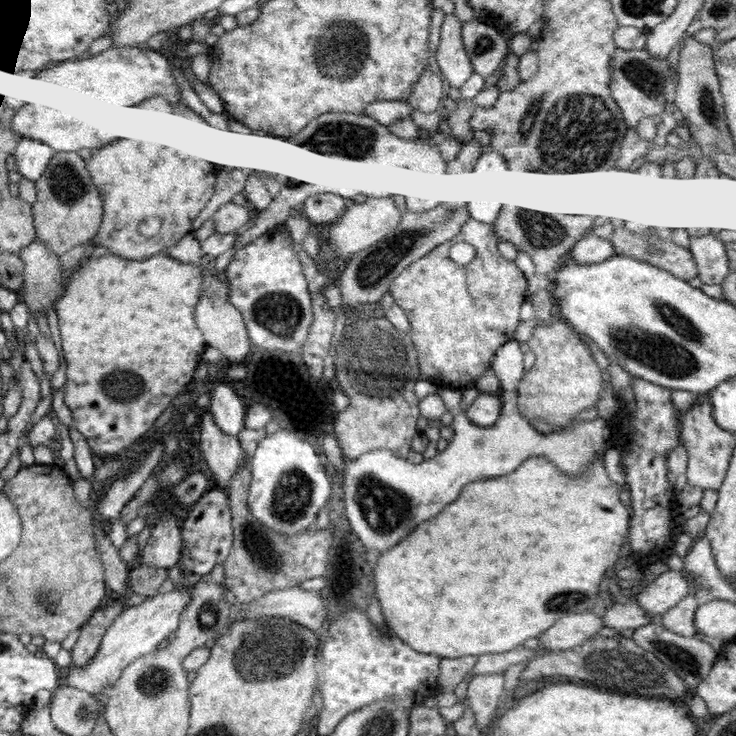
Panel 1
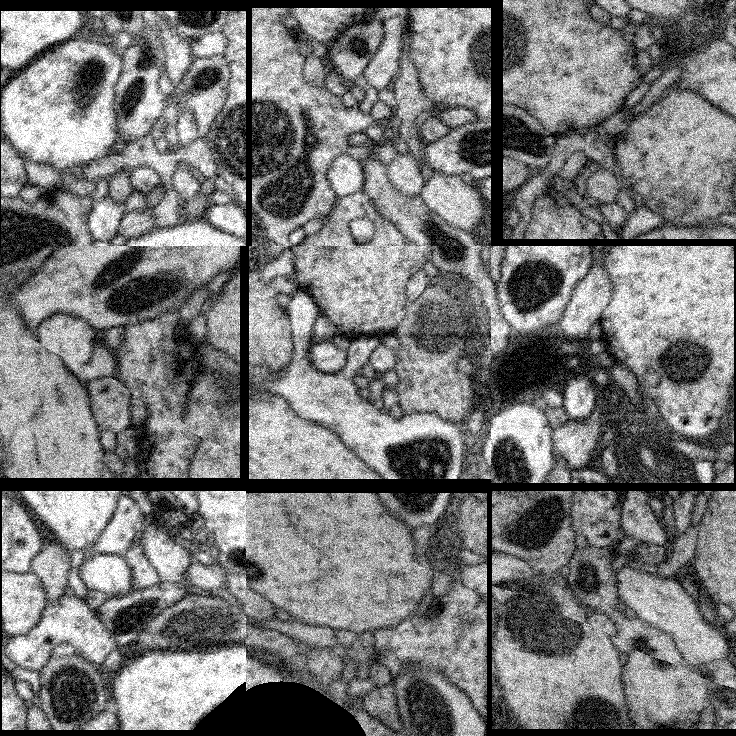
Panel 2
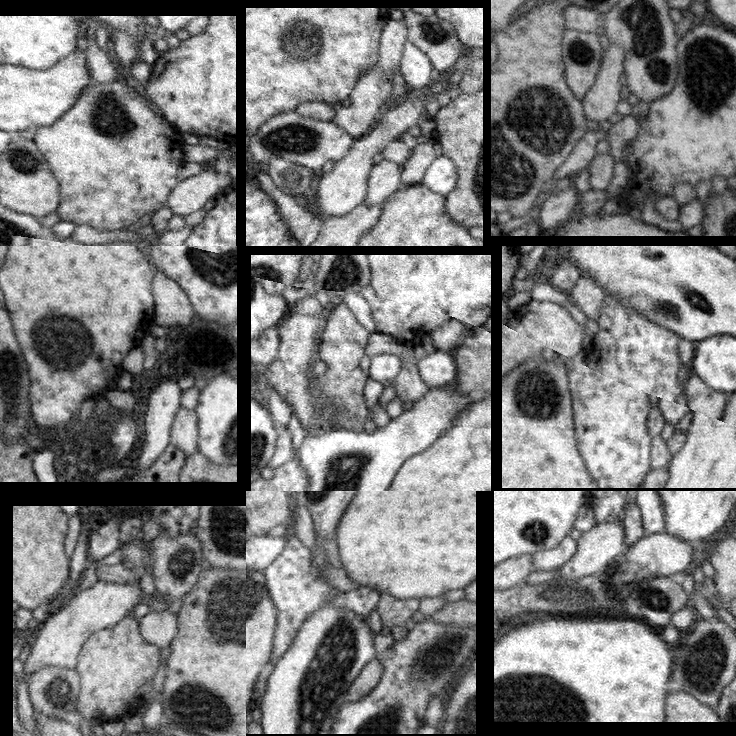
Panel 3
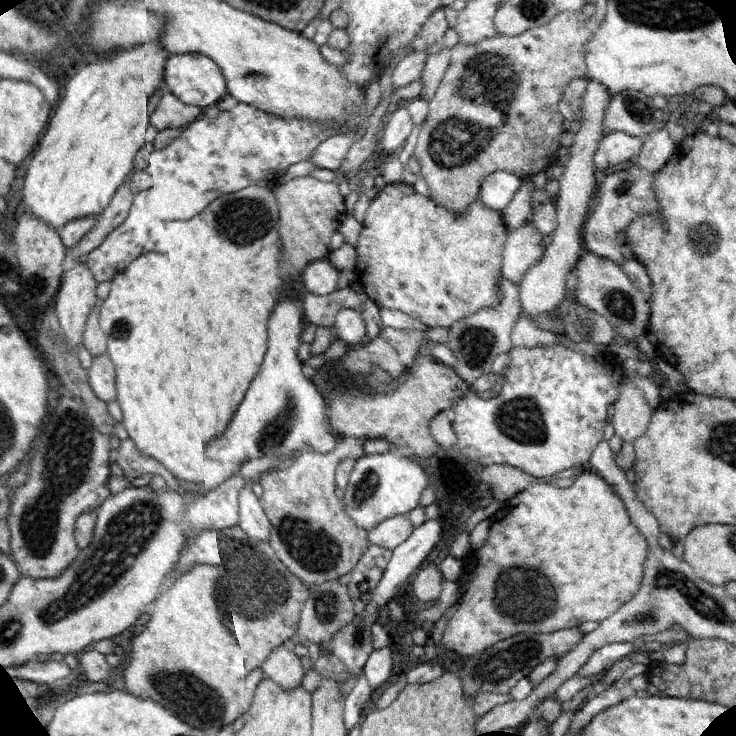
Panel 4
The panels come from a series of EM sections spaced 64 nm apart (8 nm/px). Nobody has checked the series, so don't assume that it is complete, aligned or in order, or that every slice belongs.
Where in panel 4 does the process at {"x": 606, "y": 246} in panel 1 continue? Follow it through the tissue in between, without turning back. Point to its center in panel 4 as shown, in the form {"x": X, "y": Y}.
{"x": 397, "y": 132}

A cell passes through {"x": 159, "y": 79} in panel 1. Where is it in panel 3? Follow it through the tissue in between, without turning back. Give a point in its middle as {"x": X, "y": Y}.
{"x": 11, "y": 99}

